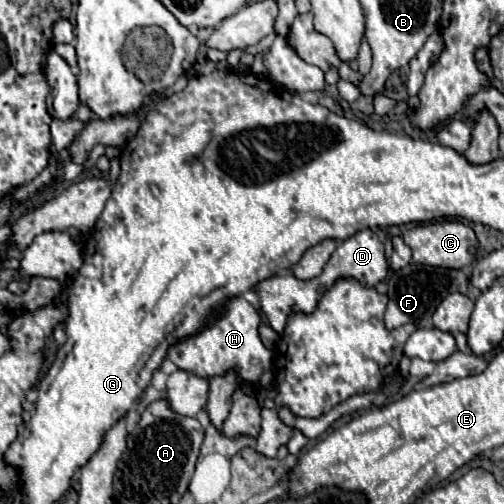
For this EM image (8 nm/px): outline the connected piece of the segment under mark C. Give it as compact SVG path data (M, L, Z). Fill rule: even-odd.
M444 220L444 222L414 226L406 230L402 238L412 248L412 260L416 264L438 266L438 268L454 268L454 270L466 268L476 260L476 254L480 248L474 230L458 220Z

